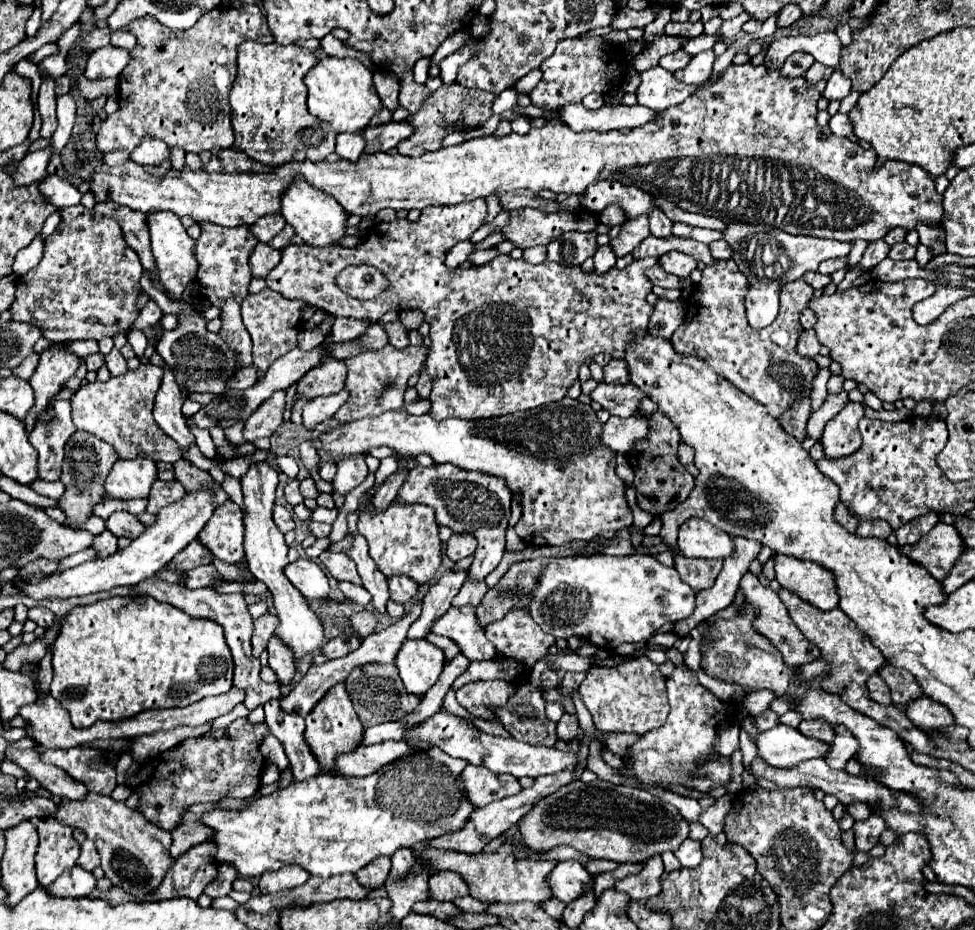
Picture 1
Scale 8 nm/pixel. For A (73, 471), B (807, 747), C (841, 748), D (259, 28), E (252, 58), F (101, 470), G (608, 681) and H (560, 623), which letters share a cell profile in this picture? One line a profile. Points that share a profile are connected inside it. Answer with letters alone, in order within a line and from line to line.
A F
B
C
D
E
G
H

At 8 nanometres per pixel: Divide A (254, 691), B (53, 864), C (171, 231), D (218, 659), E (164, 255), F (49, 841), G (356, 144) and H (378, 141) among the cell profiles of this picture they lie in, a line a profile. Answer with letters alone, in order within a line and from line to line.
A
B F
C E
D
G
H

